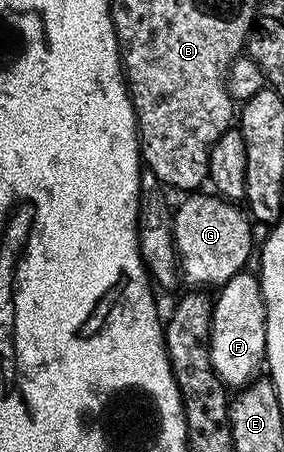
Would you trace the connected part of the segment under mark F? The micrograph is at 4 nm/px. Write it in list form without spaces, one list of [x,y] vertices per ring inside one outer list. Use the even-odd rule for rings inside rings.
[[[250,271],[233,275],[220,293],[223,294],[214,298],[211,308],[211,366],[228,390],[238,391],[251,384],[267,355],[267,303],[263,300],[258,276]]]

